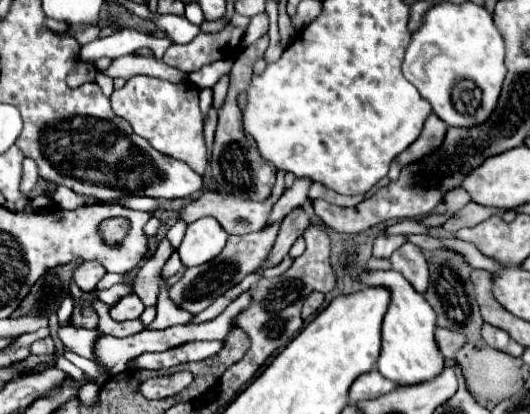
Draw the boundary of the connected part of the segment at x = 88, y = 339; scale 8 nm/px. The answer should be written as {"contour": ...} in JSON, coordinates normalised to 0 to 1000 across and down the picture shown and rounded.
{"contour":[[[121,785],[109,795],[109,819],[117,824],[117,838],[125,848],[140,848],[140,853],[170,867],[174,877],[181,877],[177,872],[177,824],[185,809],[196,809],[196,804],[189,804],[185,795],[177,795],[177,800],[140,795],[132,785]]]}

